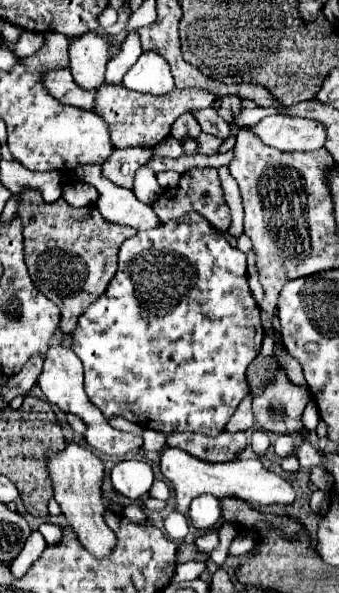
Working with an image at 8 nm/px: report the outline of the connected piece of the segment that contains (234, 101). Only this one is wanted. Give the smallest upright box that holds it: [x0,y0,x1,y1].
[213,98,243,122]

